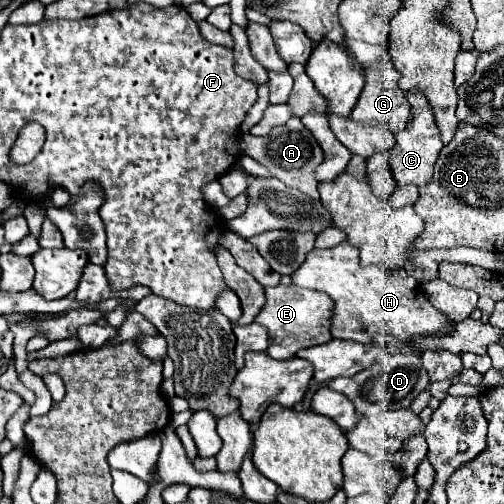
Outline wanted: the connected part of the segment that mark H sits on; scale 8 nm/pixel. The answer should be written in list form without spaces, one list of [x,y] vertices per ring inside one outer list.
[[[348,241],[332,249],[312,249],[292,275],[292,283],[298,287],[318,289],[334,299],[332,317],[332,337],[352,339],[358,343],[372,343],[376,335],[394,335],[402,341],[426,333],[434,333],[450,323],[446,315],[434,309],[426,295],[416,287],[416,283],[406,277],[404,269],[388,273],[378,265],[362,267],[358,259],[358,249]]]

